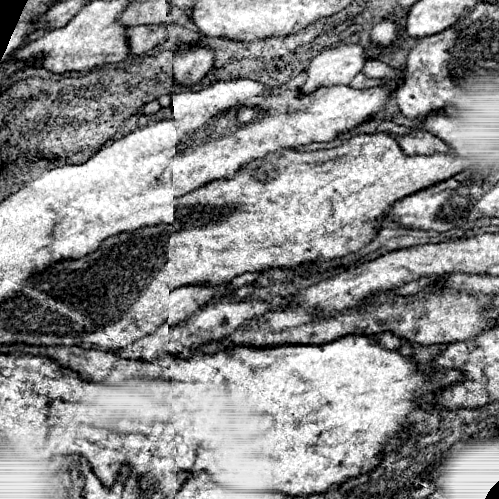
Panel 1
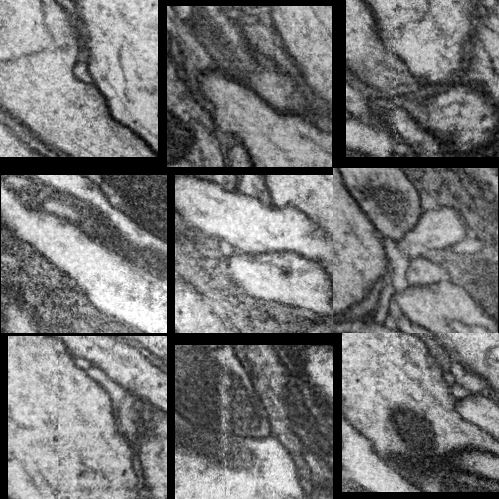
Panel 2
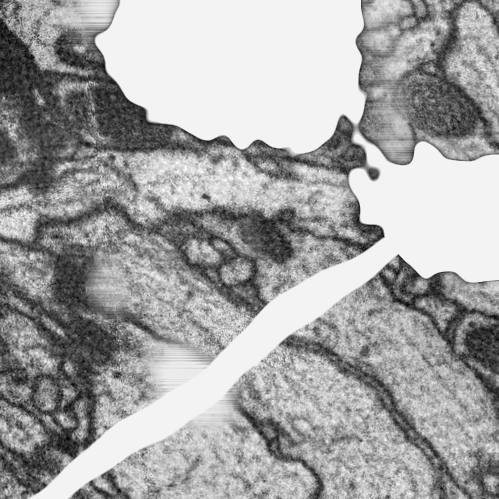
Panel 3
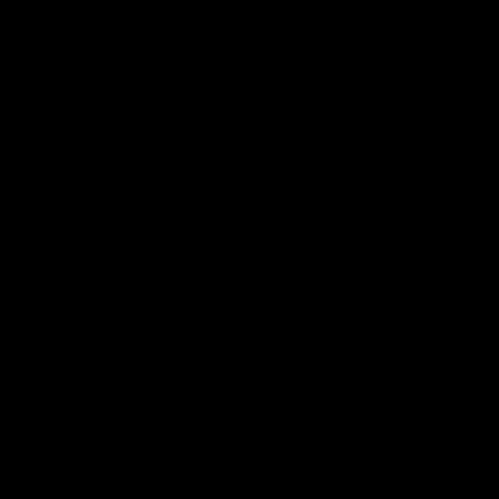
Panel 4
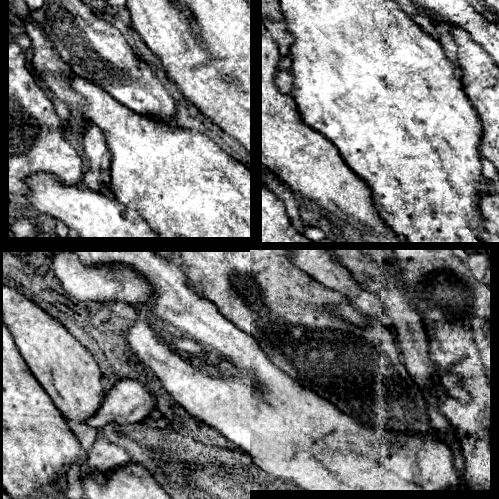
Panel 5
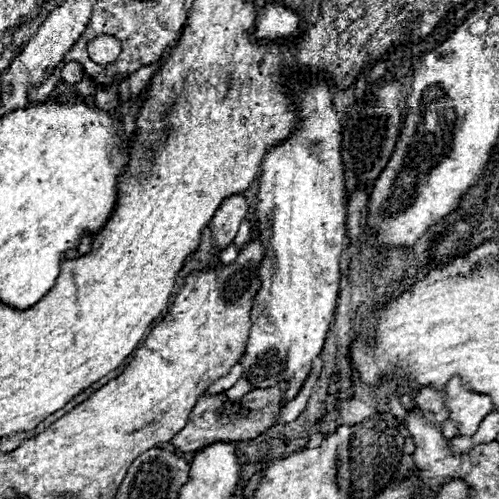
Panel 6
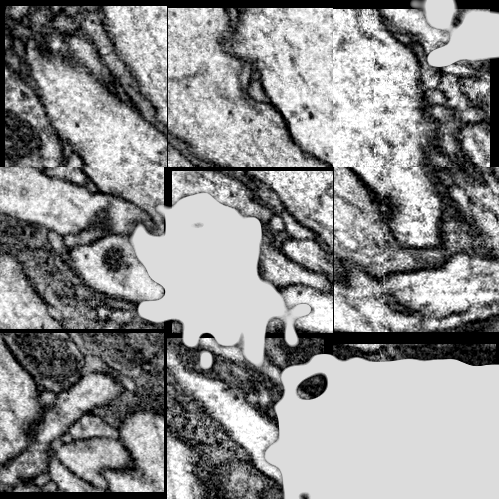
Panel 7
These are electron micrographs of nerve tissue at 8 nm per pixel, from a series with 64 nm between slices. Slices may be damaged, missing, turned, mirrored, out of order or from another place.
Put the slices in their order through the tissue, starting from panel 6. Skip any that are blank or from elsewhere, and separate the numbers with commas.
6, 3, 7, 2, 5, 1

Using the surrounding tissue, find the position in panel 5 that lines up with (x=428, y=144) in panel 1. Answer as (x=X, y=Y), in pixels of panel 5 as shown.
(x=98, y=135)

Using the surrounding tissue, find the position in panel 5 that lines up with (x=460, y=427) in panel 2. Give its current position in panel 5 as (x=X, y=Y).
(x=283, y=268)

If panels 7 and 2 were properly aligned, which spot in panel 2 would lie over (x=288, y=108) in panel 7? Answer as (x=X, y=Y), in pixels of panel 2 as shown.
(x=112, y=91)

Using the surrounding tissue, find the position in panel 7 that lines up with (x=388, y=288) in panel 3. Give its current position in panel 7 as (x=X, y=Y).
(x=117, y=204)

